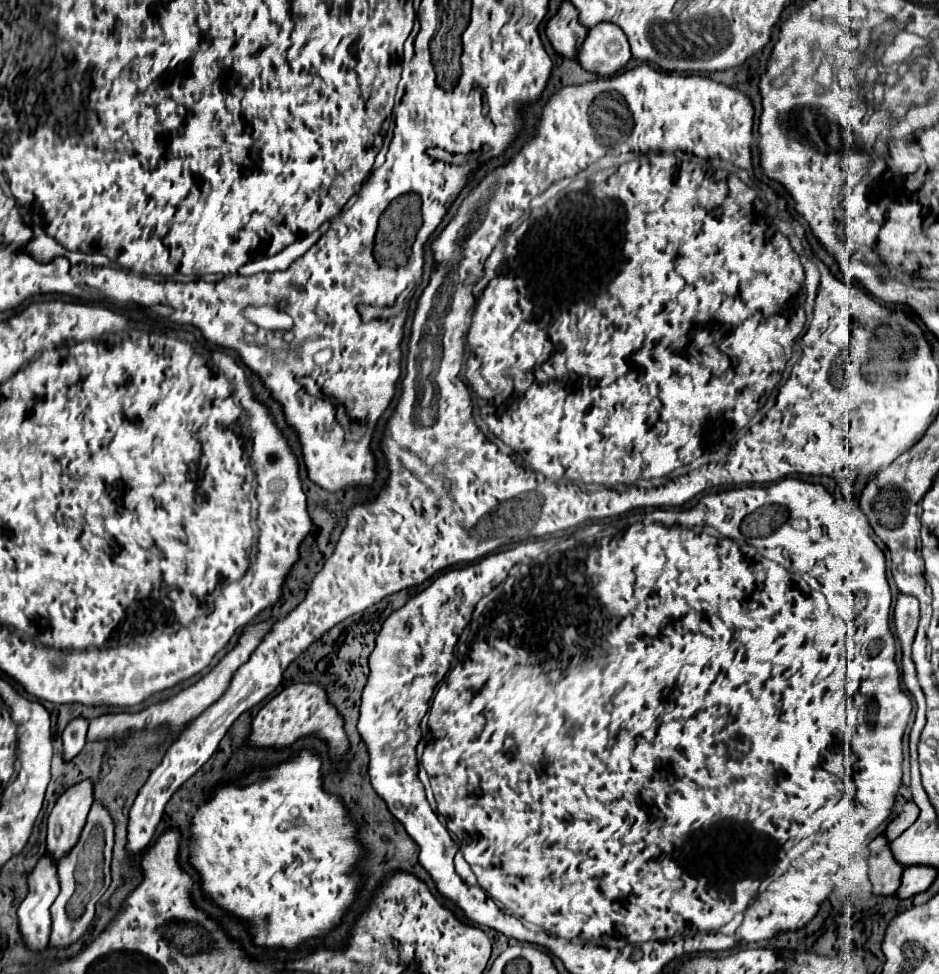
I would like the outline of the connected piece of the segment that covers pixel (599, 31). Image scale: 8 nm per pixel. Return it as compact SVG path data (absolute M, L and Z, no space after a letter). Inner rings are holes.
M603 22L601 26L591 28L587 40L579 50L579 64L599 76L613 76L621 70L631 58L629 42L623 30L611 22ZM615 42L615 52L609 50L609 44Z

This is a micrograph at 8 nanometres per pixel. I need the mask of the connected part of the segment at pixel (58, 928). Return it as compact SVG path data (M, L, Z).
M93 804L77 846L57 866L61 892L51 906L51 942L49 942L51 948L69 948L87 932L95 916L95 904L111 884L109 876L111 848L113 848L113 820L101 804Z

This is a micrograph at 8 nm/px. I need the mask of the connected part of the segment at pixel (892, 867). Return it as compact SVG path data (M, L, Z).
M877 836L869 844L869 882L873 894L877 896L893 896L901 884L903 866L893 858L885 836Z

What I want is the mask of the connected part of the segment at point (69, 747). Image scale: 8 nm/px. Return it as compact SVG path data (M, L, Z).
M75 718L67 724L67 728L63 732L63 752L61 752L63 762L71 762L83 750L87 726L89 726L89 722L83 718Z

